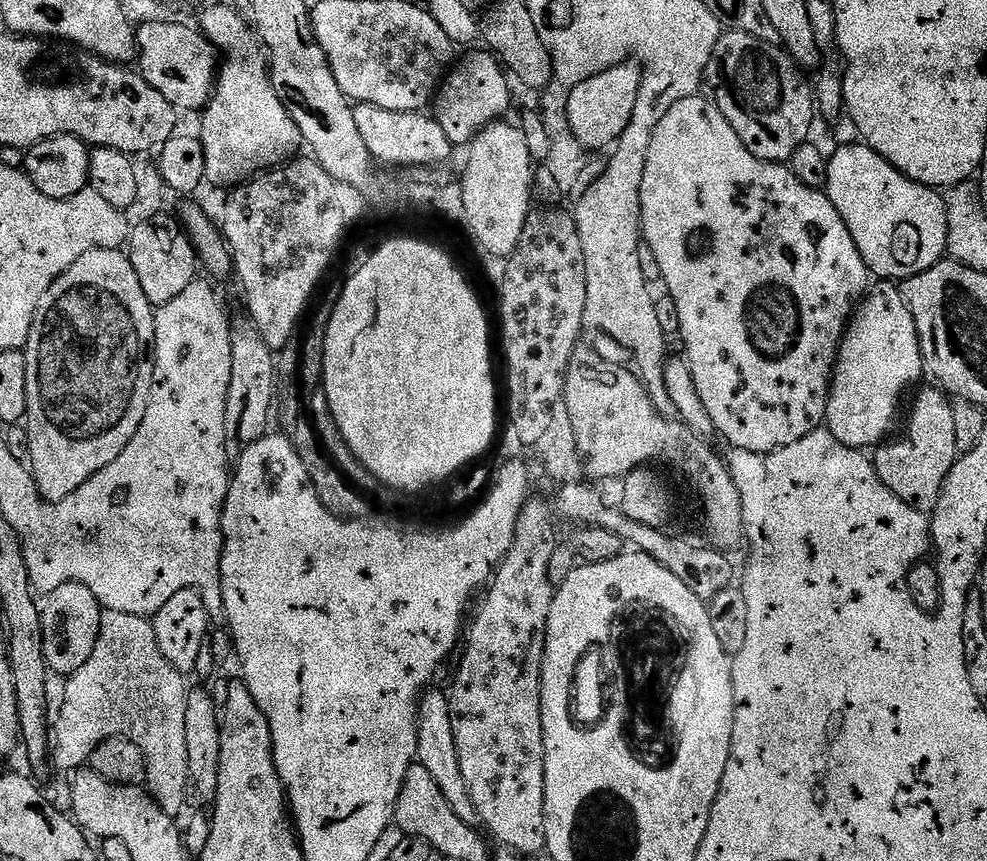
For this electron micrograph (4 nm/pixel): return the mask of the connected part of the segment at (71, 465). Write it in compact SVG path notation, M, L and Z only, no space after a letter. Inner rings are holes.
M119 247L91 248L74 266L70 266L46 290L36 308L34 322L30 326L28 343L23 349L26 358L26 394L28 395L28 414L26 427L30 438L30 471L36 480L36 489L45 501L64 500L74 494L88 479L110 466L126 446L130 446L130 438L138 434L138 426L142 426L142 418L146 418L148 403L152 401L154 385L152 382L152 366L154 363L154 345L156 342L156 314L154 306L146 298L146 290L142 290L142 282L138 282L138 274L134 274L132 261Z

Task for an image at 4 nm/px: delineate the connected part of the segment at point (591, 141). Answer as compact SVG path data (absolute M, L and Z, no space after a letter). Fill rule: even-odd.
M625 62L606 70L602 74L598 74L594 78L590 78L589 81L582 82L569 91L568 121L570 122L570 130L574 134L574 138L578 138L578 142L583 148L589 150L604 150L600 148L605 148L605 150L608 150L615 145L634 114L634 102L638 102L638 90L643 77L644 74L640 71L639 64Z

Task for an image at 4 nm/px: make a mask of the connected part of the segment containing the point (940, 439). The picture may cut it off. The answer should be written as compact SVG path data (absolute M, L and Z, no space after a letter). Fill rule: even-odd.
M906 424L903 431L904 436L889 439L875 449L876 473L895 496L906 502L906 506L930 514L938 506L940 491L958 459L954 424Z

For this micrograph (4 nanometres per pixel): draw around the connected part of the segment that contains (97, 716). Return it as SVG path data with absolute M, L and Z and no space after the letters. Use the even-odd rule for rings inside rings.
M103 609L100 613L100 633L98 634L98 642L94 646L94 654L90 654L90 662L86 662L86 666L82 666L82 670L78 670L73 676L67 677L64 688L64 701L60 704L60 717L54 720L54 764L61 768L67 774L75 773L77 770L83 769L87 765L88 760L92 757L92 752L102 742L106 742L106 738L114 738L121 736L130 742L134 742L134 746L138 746L138 750L142 750L142 754L146 758L146 766L148 767L148 778L150 781L150 794L158 802L158 806L162 806L162 810L166 815L173 818L179 817L179 812L183 810L184 803L190 796L190 781L187 766L186 752L186 708L187 698L190 691L190 684L187 684L186 676L180 673L166 660L162 654L162 650L158 646L158 638L155 637L153 621L151 619L135 616L134 614L122 614L118 610Z

